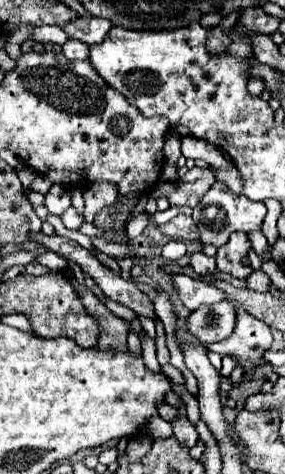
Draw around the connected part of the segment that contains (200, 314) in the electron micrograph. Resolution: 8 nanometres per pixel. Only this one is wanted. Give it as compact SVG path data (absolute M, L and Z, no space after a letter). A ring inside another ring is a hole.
M230 302L200 306L186 318L186 328L202 344L212 344L228 338L236 326L236 308Z

